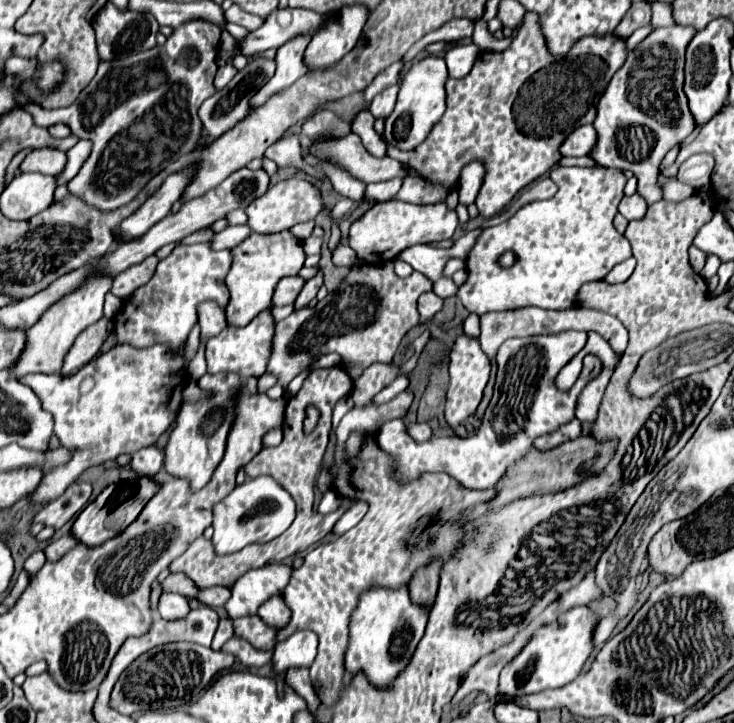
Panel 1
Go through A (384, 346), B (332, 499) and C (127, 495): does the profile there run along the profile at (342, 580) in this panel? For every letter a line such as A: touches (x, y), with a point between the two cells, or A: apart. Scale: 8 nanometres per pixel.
A: touches (363, 372)
B: touches (335, 491)
C: apart

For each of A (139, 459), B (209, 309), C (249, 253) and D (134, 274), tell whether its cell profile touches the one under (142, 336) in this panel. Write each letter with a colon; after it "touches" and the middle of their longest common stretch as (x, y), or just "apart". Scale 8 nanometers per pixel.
A: apart
B: touches (206, 301)
C: touches (225, 278)
D: touches (147, 282)

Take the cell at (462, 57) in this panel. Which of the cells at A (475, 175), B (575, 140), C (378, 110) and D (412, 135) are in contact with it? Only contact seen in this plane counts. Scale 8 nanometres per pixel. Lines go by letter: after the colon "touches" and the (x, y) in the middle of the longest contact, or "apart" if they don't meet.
A: apart
B: apart
C: apart
D: touches (446, 65)

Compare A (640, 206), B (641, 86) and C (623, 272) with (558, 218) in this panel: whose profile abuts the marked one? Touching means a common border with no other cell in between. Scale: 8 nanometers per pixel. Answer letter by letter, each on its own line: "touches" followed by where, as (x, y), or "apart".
A: touches (619, 203)
B: touches (609, 167)
C: touches (617, 264)

